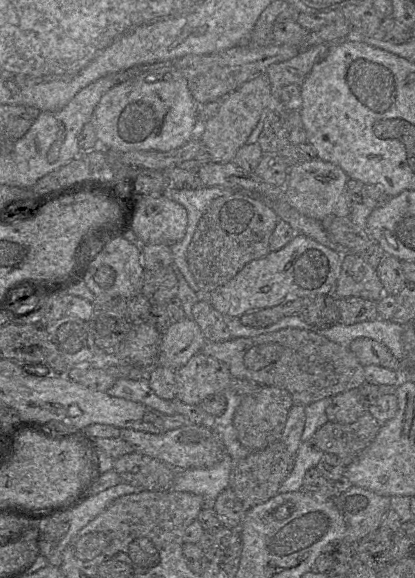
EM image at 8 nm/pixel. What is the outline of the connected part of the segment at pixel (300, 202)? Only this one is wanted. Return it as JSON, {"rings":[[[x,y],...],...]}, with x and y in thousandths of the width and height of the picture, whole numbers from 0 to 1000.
{"rings":[[[761,273],[701,285],[684,325],[687,348],[723,370],[776,382],[790,374],[841,375],[848,348],[839,334],[841,306],[812,285]]]}

